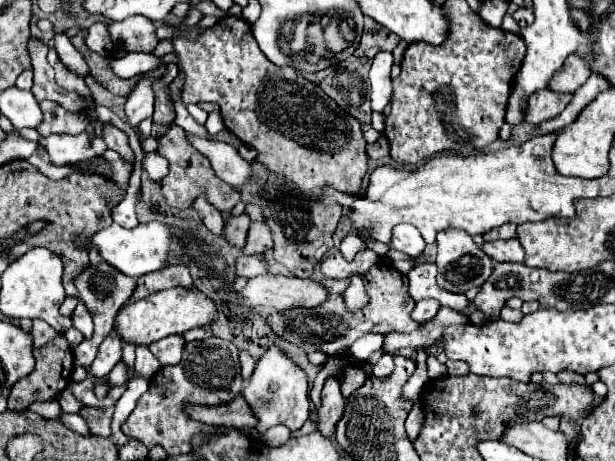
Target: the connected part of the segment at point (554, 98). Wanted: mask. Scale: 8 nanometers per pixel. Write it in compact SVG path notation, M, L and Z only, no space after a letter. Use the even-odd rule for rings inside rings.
M536 90L528 98L528 108L526 108L526 122L532 126L538 126L540 122L556 118L566 104L572 100L572 94L552 94L552 90Z

